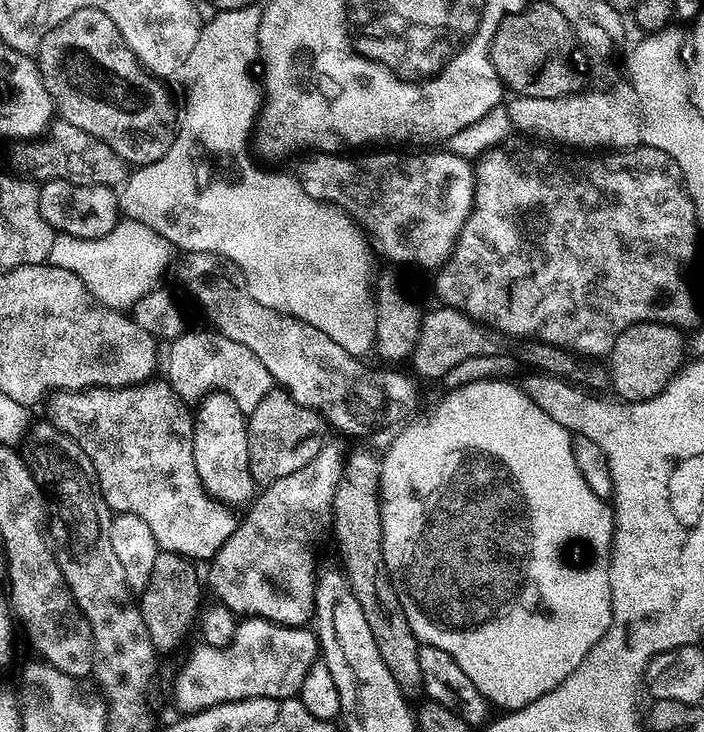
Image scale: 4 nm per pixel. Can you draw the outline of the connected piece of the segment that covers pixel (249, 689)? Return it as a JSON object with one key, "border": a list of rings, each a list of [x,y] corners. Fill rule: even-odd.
{"border":[[[244,618],[237,623],[235,638],[231,644],[223,648],[211,648],[209,646],[199,646],[192,657],[185,664],[184,669],[176,676],[176,700],[180,704],[192,704],[188,706],[207,706],[210,704],[229,704],[235,700],[253,700],[259,696],[266,698],[274,698],[275,700],[287,700],[295,697],[299,693],[302,686],[302,678],[306,678],[306,674],[312,669],[312,665],[318,660],[318,637],[315,631],[309,630],[307,627],[288,627],[286,625],[273,624],[269,620],[255,620],[253,618]]]}

